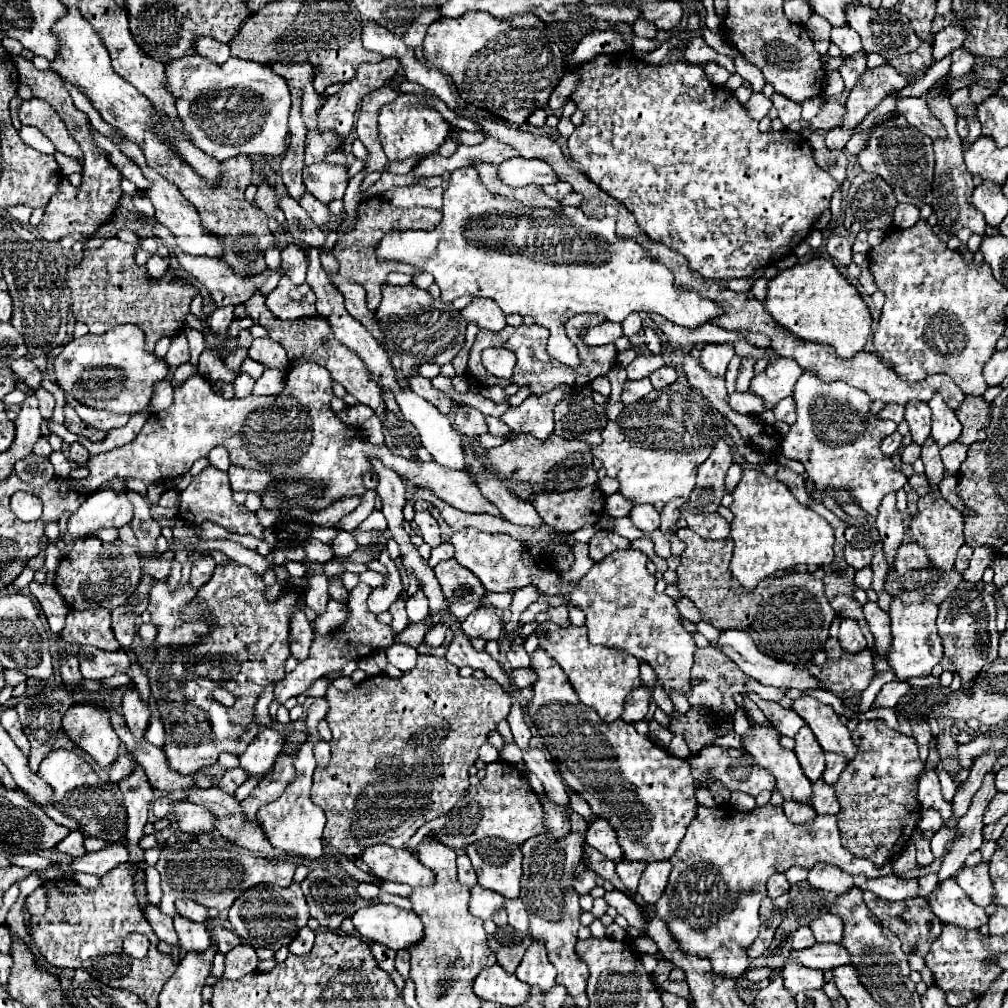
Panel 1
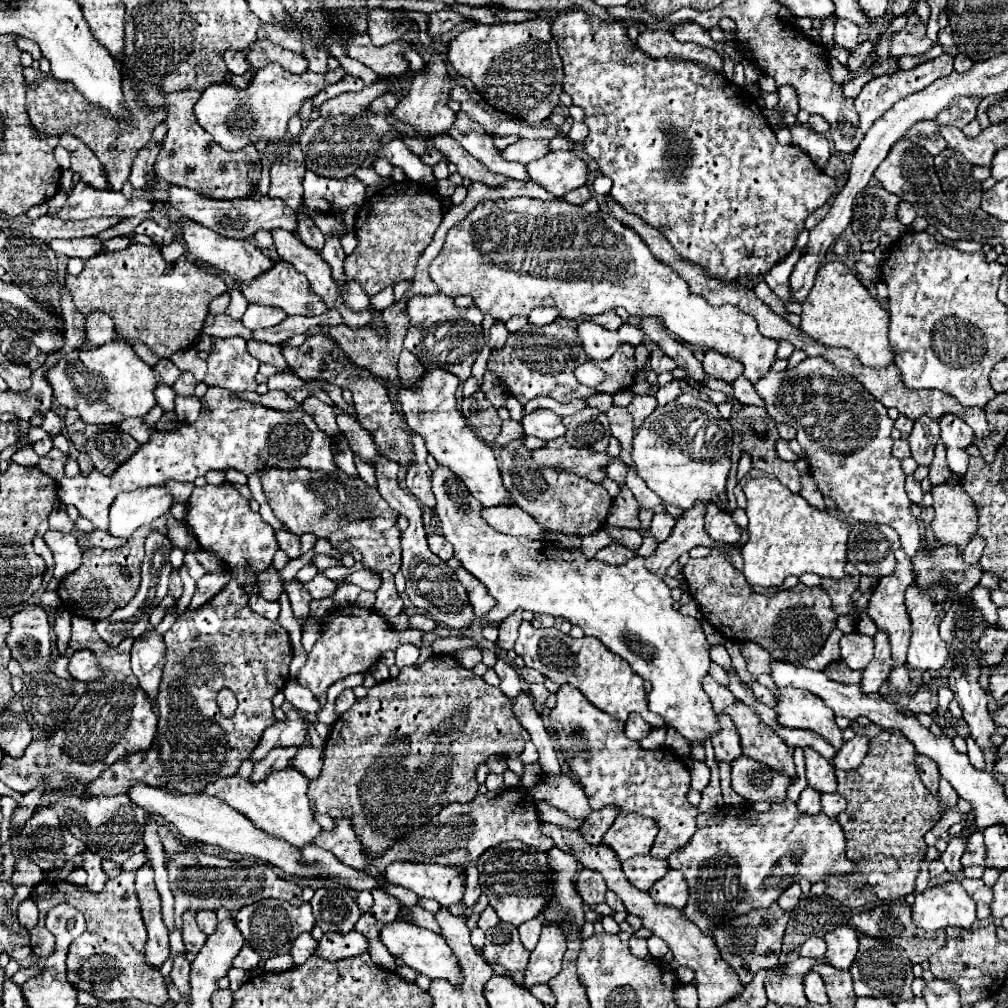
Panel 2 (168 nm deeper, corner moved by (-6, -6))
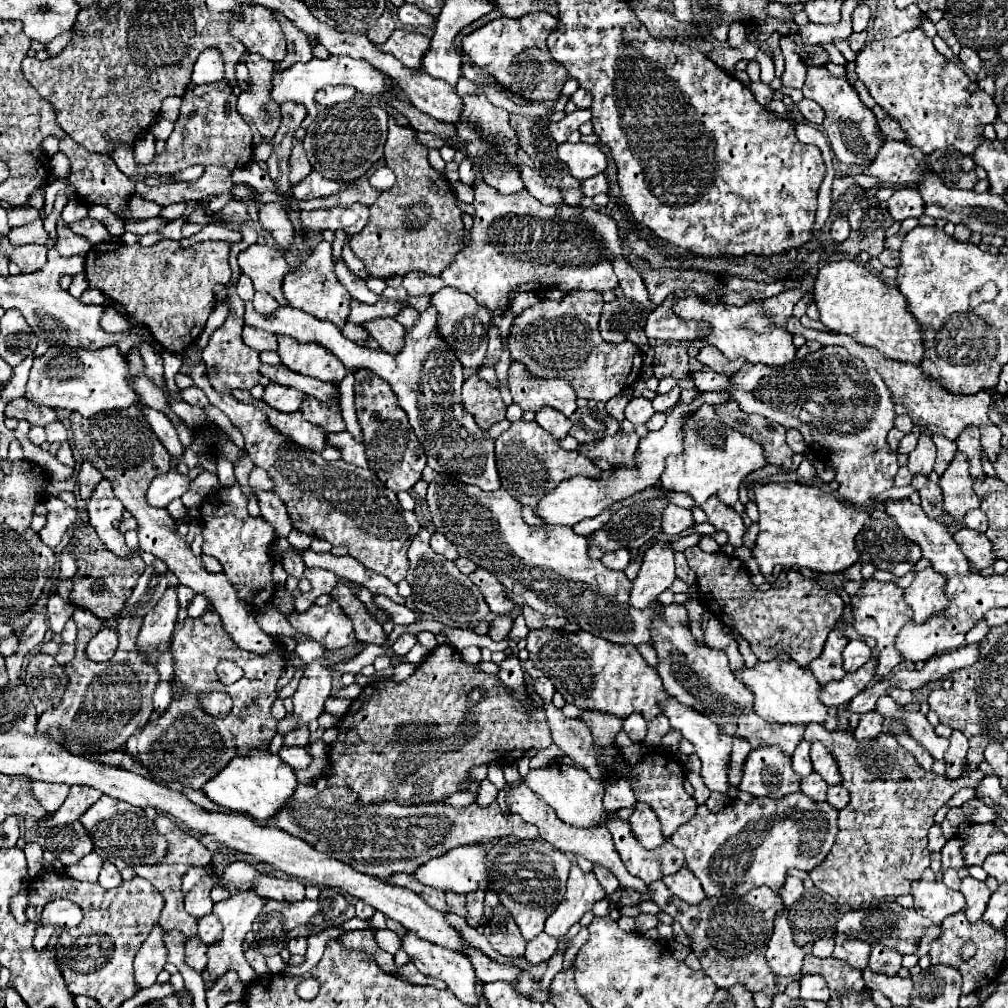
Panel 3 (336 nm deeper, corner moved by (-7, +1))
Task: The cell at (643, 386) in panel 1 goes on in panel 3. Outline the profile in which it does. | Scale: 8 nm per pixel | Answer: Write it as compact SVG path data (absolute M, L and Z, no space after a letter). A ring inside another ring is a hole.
M635 397L625 407L625 419L629 419L633 425L647 423L653 413L655 413L655 409L653 409L651 401L645 397Z

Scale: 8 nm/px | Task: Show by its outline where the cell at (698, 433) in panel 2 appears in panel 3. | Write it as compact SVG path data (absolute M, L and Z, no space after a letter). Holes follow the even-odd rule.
M703 403L697 413L691 413L683 423L683 453L679 457L669 455L665 459L665 471L659 477L661 487L669 491L683 491L693 497L697 505L701 505L707 497L717 495L725 505L733 507L739 499L741 481L755 469L767 465L763 457L761 445L751 441L749 437L737 433L729 425L723 423L715 407Z

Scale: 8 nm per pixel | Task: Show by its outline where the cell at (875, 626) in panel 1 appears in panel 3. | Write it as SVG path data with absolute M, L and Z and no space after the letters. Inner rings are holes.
M871 659L861 669L847 673L841 681L831 681L829 685L823 687L821 701L825 701L825 705L829 705L829 707L847 705L855 695L859 695L873 683L875 669L877 669L877 659Z

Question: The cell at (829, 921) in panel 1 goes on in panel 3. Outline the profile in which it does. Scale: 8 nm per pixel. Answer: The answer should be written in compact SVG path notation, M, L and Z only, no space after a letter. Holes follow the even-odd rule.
M837 933L833 957L841 959L841 961L857 967L857 969L865 969L867 957L869 957L869 943L865 943L861 939L853 939L845 933Z

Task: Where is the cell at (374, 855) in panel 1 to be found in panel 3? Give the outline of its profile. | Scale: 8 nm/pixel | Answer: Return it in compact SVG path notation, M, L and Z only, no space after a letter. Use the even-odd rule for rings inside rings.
M479 845L451 849L441 857L429 859L413 871L413 877L427 887L455 893L471 893L485 889L487 865L485 851Z

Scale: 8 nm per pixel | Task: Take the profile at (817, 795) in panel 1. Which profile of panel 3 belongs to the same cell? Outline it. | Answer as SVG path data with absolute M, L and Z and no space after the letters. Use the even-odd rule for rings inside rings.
M841 785L829 787L829 791L827 791L827 803L831 807L835 807L835 809L843 809L849 803L849 791L845 787L841 787Z

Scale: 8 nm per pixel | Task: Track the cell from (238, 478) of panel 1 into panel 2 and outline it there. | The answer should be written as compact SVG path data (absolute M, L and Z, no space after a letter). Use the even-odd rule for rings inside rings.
M262 466L258 472L274 516L290 532L296 536L312 532L318 538L326 538L340 554L356 550L362 556L364 568L376 574L384 570L396 574L400 570L398 512L392 512L392 506L378 490L368 486L362 478L348 476L342 470L326 474L308 468L282 470L274 466Z

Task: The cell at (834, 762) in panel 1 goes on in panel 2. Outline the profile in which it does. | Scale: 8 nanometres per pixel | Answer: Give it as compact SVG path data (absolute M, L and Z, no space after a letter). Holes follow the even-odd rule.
M856 734L852 740L844 742L844 746L838 750L838 754L834 758L834 766L842 768L842 770L858 768L860 762L864 760L864 756L868 754L868 744L870 744L870 740L866 736Z

